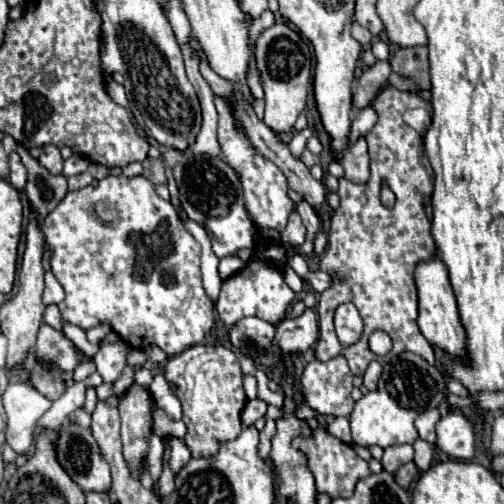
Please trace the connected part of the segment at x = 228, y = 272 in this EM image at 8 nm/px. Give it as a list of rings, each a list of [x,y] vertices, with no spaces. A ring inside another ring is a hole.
[[[226,256],[220,260],[220,276],[222,280],[234,276],[242,268],[242,260],[238,256]]]

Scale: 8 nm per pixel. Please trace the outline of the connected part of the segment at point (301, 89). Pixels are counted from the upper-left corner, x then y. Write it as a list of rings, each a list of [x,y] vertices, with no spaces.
[[[274,24],[264,30],[256,42],[256,62],[260,72],[260,82],[264,86],[264,124],[278,134],[286,134],[294,128],[296,118],[306,106],[306,92],[310,82],[310,50],[306,40],[292,30],[288,24]]]

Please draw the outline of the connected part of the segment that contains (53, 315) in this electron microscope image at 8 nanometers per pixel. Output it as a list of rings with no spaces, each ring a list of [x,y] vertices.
[[[50,304],[50,306],[46,308],[46,312],[44,312],[44,322],[50,324],[52,328],[62,330],[62,316],[60,316],[60,310],[58,310],[56,304]]]

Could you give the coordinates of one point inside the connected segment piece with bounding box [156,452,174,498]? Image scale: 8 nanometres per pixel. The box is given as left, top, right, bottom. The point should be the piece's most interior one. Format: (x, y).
(165, 485)

